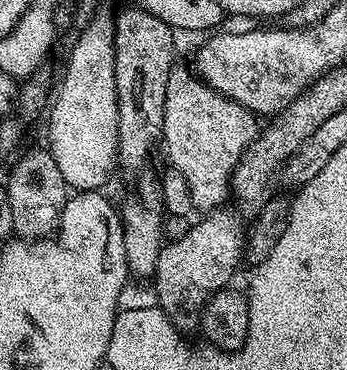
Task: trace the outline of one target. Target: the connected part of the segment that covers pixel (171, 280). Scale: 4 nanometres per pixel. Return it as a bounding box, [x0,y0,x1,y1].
[151,208,247,332]

